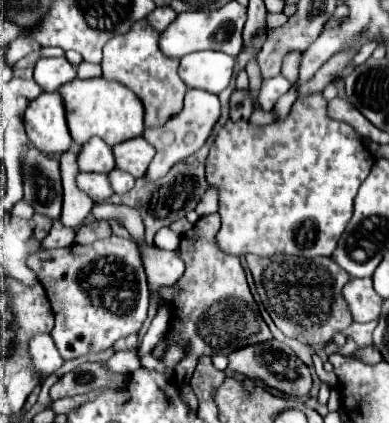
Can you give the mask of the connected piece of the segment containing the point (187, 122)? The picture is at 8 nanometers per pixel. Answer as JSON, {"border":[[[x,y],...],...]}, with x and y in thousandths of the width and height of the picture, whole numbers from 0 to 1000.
{"border":[[[483,210],[478,229],[473,229],[473,258],[452,272],[437,277],[437,286],[427,286],[411,300],[386,300],[370,310],[375,333],[386,333],[386,343],[396,343],[401,352],[401,371],[391,376],[370,423],[380,433],[396,433],[406,423],[416,423],[452,385],[463,385],[468,376],[499,366],[540,324],[555,286],[566,281],[566,239],[555,225],[514,215],[514,210]]]}

